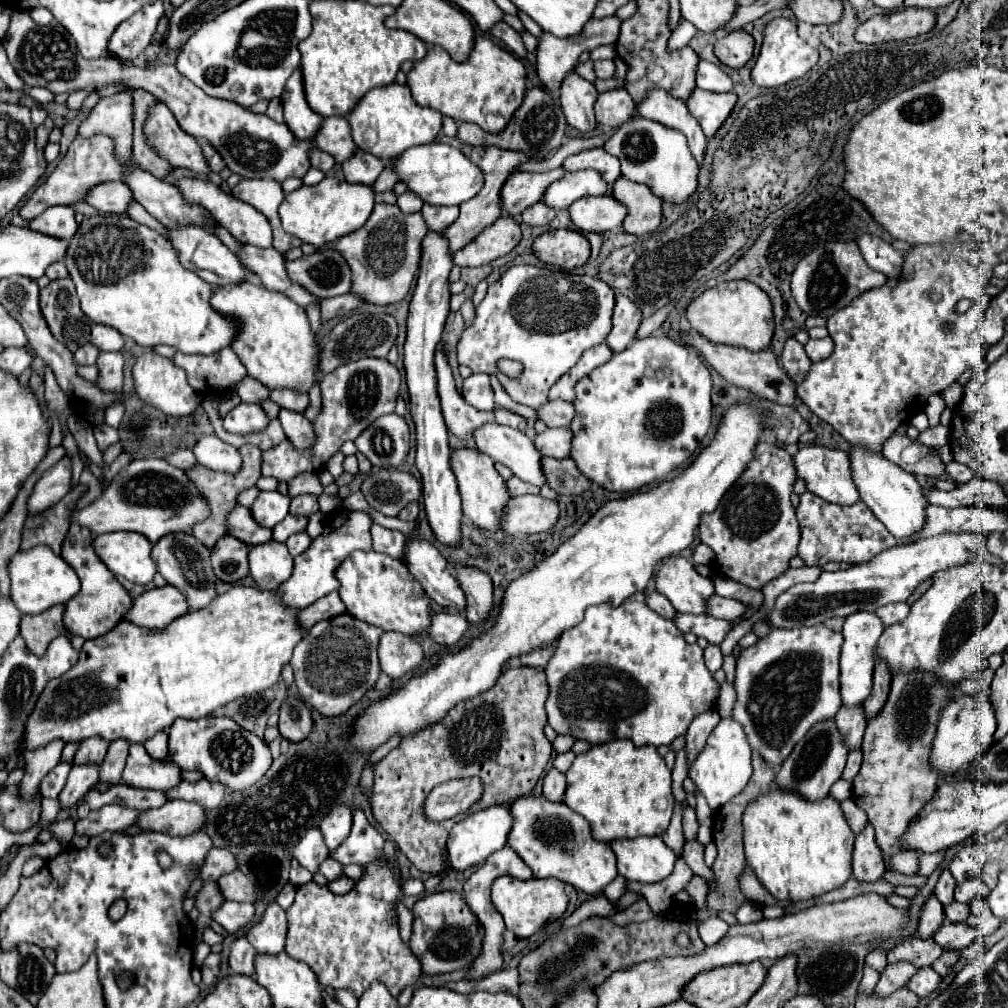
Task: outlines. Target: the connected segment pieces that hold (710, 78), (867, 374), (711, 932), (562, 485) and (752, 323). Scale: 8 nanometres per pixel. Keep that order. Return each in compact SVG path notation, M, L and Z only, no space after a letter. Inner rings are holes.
M700 60L696 72L696 86L708 92L732 92L730 76L716 64Z
M918 244L912 246L904 258L906 262L900 278L890 278L886 286L864 292L858 296L858 300L852 300L846 308L828 318L826 328L836 348L830 358L812 364L806 380L796 390L798 398L814 414L838 430L846 442L874 454L882 454L882 446L892 436L892 432L922 412L926 408L926 400L932 394L942 392L968 368L980 366L986 358L982 322L990 298L976 282L966 278L960 262L950 254L950 248ZM942 292L950 292L950 300L942 300ZM960 298L974 300L974 306L966 314L958 314L954 310ZM944 324L952 324L952 332L944 332Z
M710 918L700 926L700 936L702 936L704 944L708 944L708 946L714 946L726 932L728 932L728 924L720 918Z
M542 458L542 468L546 472L548 486L558 494L584 494L592 486L592 482L578 470L572 458Z
M730 280L704 290L688 304L686 318L692 330L716 344L734 344L756 352L766 350L774 334L774 314L770 298L766 296L766 292L762 292L762 288L746 280Z

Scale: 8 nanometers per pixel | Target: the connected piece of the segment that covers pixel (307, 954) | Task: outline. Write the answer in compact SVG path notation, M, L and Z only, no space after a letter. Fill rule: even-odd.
M384 860L370 864L366 874L356 880L354 890L346 896L332 894L326 886L318 886L316 882L298 886L296 900L286 910L286 954L306 962L326 988L352 990L356 998L360 998L372 982L382 982L396 998L406 986L414 986L422 974L418 958L398 934L394 902L400 896L400 882L394 878L392 866Z

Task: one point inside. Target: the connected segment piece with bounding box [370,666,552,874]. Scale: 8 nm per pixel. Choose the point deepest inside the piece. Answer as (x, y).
(498, 736)

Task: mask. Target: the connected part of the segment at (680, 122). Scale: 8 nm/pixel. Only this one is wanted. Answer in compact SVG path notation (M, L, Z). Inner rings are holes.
M652 90L648 92L648 98L640 104L640 116L654 120L666 128L674 128L682 132L688 140L690 152L694 154L698 166L704 166L704 154L708 146L708 138L704 136L698 120L690 116L686 104L678 98L668 96L664 90Z

